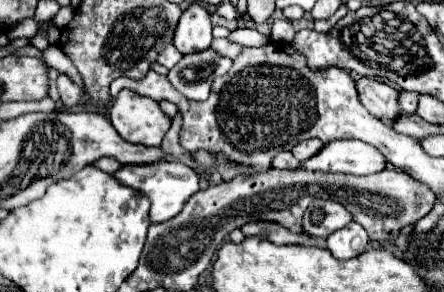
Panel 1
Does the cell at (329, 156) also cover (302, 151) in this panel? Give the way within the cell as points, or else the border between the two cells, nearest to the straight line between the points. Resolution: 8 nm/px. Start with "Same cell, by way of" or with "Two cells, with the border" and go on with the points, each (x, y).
Two cells, with the border (302, 163), (305, 160), (309, 160), (310, 157), (315, 156), (315, 154), (318, 154), (323, 149), (324, 145)

